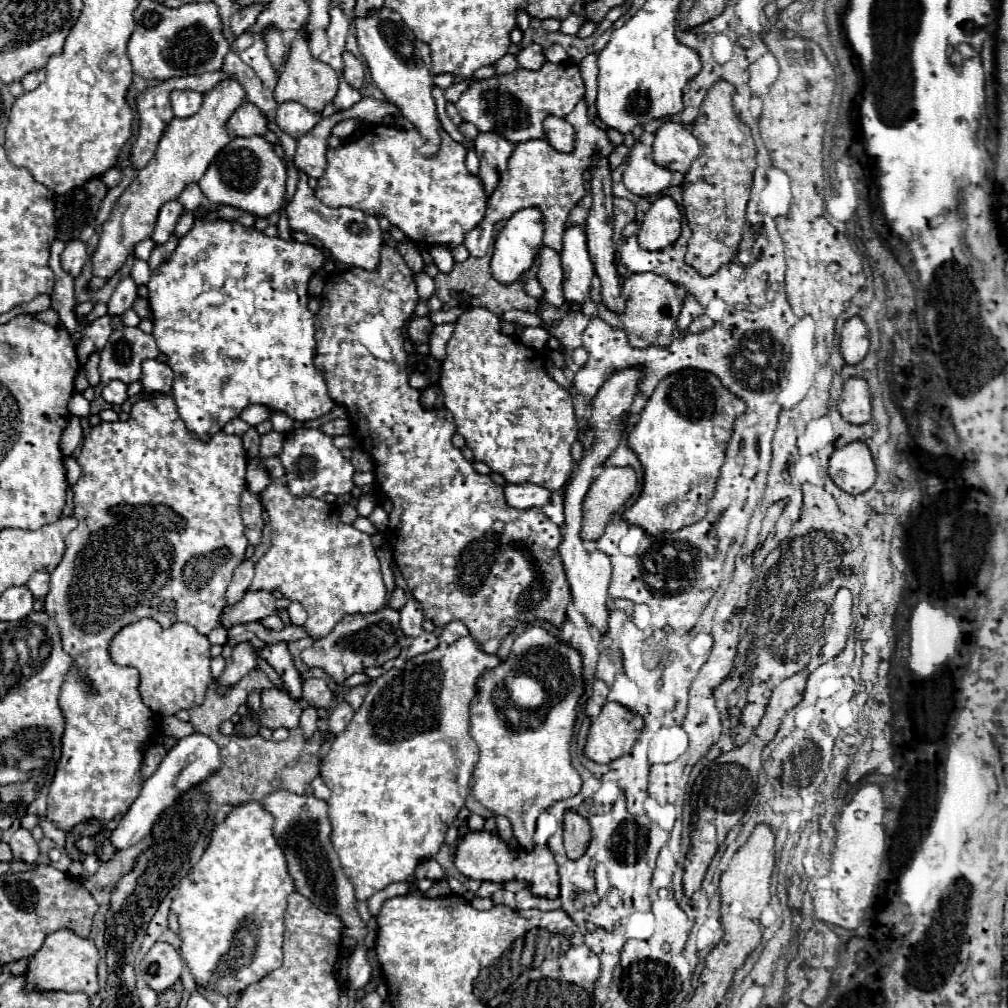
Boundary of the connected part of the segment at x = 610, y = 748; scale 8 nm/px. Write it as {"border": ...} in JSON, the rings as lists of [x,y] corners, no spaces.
{"border":[[[619,703],[603,705],[599,717],[593,719],[587,741],[585,757],[595,763],[607,763],[629,753],[643,729],[643,719]]]}

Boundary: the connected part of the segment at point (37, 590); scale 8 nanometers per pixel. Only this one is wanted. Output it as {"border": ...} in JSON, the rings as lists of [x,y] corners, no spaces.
{"border":[[[35,571],[31,579],[27,581],[27,587],[35,597],[45,597],[49,593],[49,573],[47,571]]]}

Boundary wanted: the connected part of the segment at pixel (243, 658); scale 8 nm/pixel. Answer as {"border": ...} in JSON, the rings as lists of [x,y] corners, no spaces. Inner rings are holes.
{"border":[[[241,641],[233,647],[233,655],[227,659],[227,667],[223,675],[217,679],[221,685],[221,693],[227,693],[227,687],[235,685],[245,677],[251,669],[257,667],[257,649],[251,641]]]}

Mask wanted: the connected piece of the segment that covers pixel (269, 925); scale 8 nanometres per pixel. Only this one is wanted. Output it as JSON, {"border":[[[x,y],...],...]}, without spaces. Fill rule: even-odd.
{"border":[[[251,801],[251,803],[245,803],[245,805],[239,805],[235,807],[223,823],[215,825],[213,829],[213,835],[211,835],[211,841],[209,841],[209,847],[203,851],[201,859],[191,867],[189,875],[183,877],[179,889],[177,889],[177,895],[173,899],[173,905],[171,909],[175,911],[177,919],[179,919],[179,939],[181,939],[181,957],[185,959],[193,979],[197,985],[205,987],[205,989],[211,989],[211,991],[217,991],[219,995],[225,995],[229,997],[231,993],[241,993],[243,989],[247,989],[251,983],[255,981],[261,981],[267,973],[271,973],[273,969],[277,969],[283,961],[283,917],[285,917],[285,911],[287,911],[287,895],[295,891],[295,885],[293,885],[293,879],[289,877],[287,873],[287,863],[285,863],[285,857],[283,857],[283,851],[281,847],[277,845],[275,837],[273,837],[273,817],[271,813],[267,813],[267,809],[263,809],[257,801]]]}

